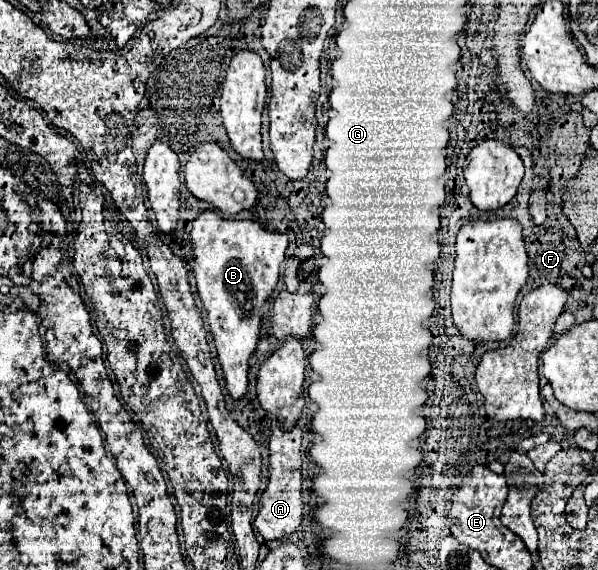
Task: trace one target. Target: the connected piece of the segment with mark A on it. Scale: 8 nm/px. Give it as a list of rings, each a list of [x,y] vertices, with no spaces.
[[[272,420],[272,438],[270,438],[270,480],[268,488],[260,496],[260,512],[256,516],[256,528],[266,542],[282,540],[284,536],[298,530],[302,514],[302,430],[296,426],[290,432],[284,432]]]

